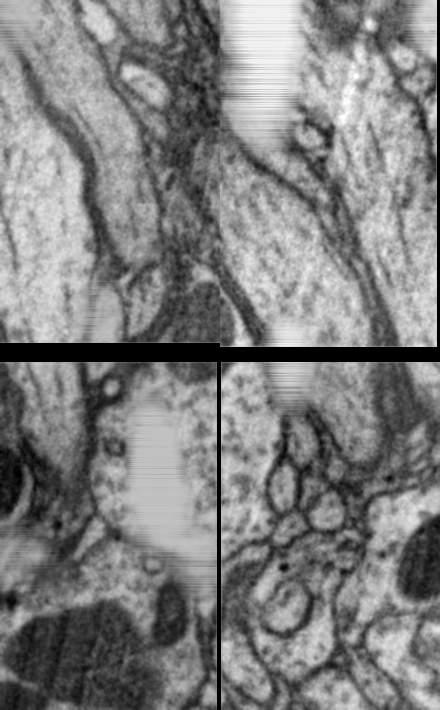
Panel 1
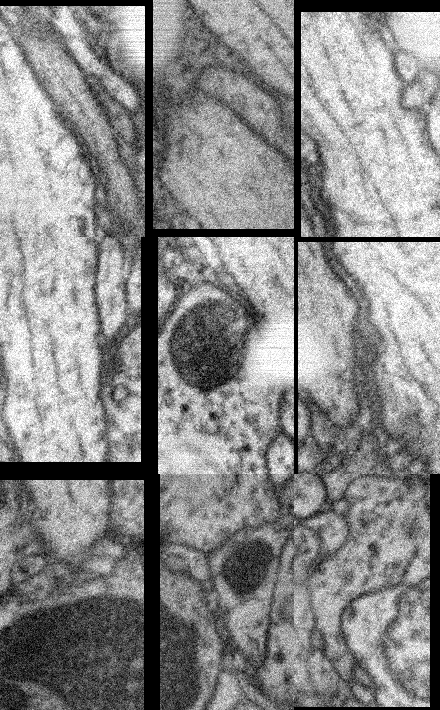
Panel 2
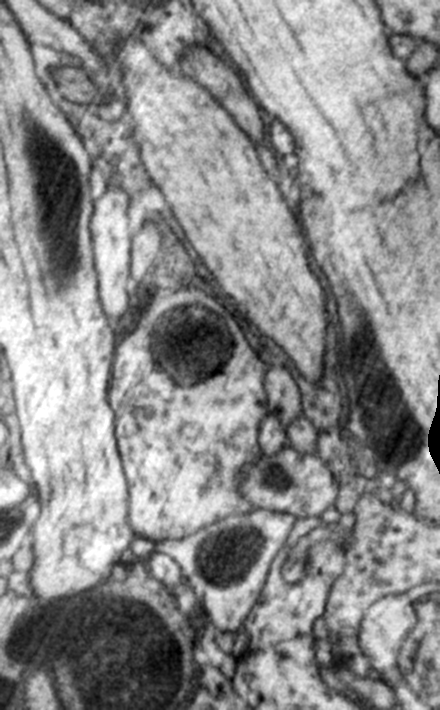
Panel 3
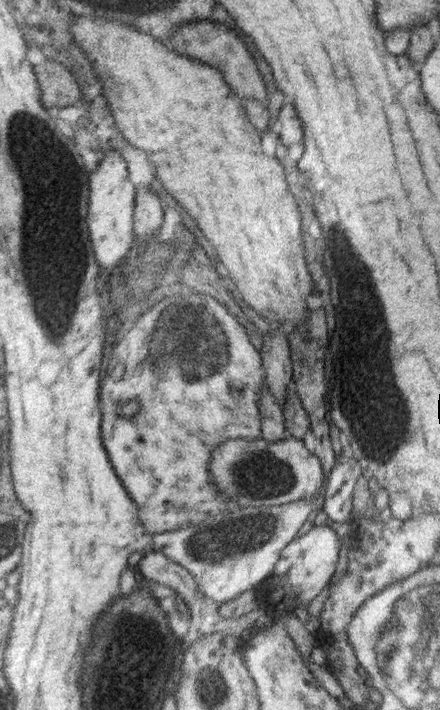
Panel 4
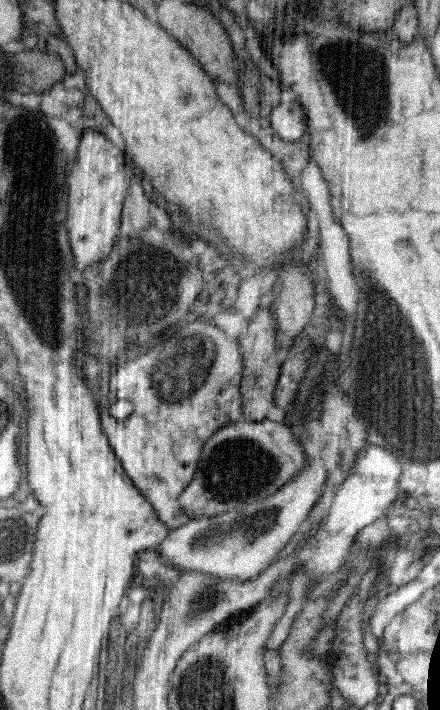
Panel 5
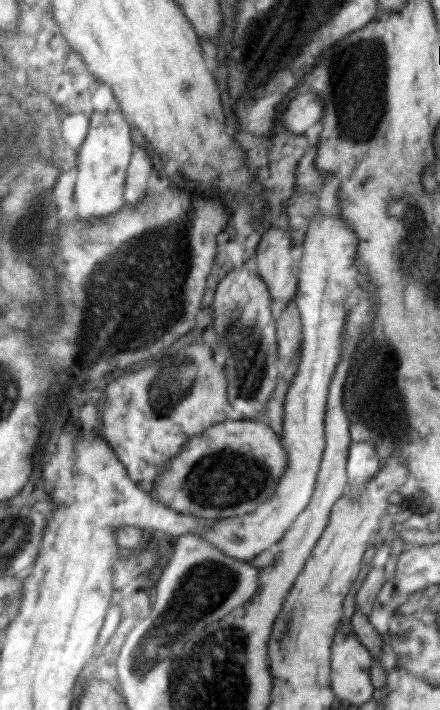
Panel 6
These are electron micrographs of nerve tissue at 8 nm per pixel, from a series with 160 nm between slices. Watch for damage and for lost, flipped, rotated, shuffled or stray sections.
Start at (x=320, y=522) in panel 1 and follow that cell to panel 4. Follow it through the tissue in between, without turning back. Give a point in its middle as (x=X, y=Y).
(x=257, y=474)

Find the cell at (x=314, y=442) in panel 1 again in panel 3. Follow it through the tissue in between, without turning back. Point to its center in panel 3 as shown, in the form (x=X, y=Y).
(x=284, y=395)

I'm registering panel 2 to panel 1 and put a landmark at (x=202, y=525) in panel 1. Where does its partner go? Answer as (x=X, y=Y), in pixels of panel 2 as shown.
(x=219, y=520)

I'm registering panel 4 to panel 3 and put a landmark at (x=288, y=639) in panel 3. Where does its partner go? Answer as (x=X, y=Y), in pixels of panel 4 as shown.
(x=286, y=627)

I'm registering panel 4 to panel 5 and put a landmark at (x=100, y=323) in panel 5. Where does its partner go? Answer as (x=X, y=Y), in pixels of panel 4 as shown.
(x=105, y=309)

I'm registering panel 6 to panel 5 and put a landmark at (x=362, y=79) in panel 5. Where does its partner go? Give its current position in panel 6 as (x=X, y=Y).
(x=359, y=72)

